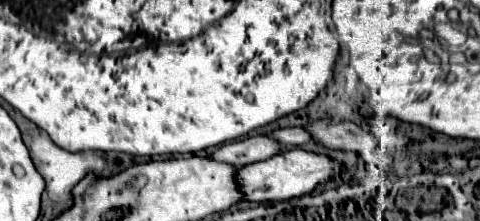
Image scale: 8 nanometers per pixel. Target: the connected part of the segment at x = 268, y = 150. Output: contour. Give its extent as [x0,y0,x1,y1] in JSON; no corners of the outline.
[211,135,283,167]

